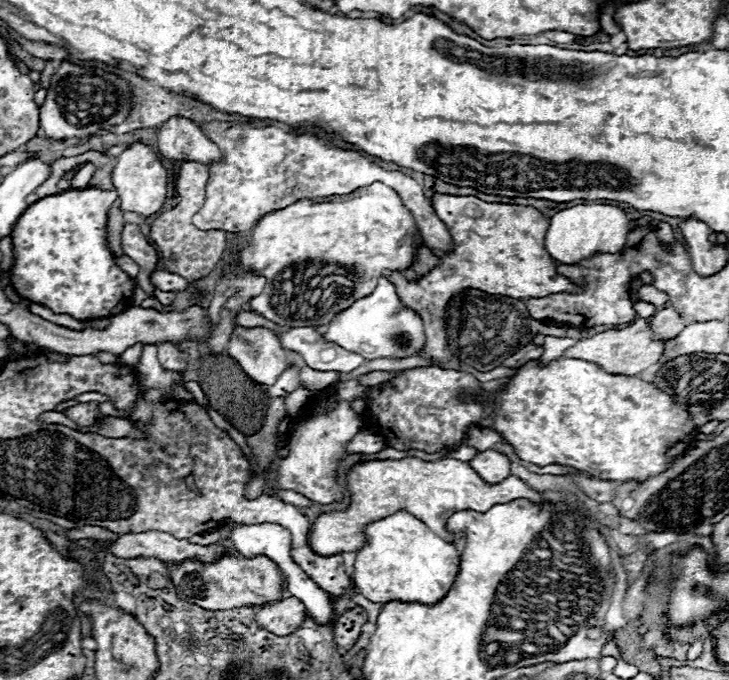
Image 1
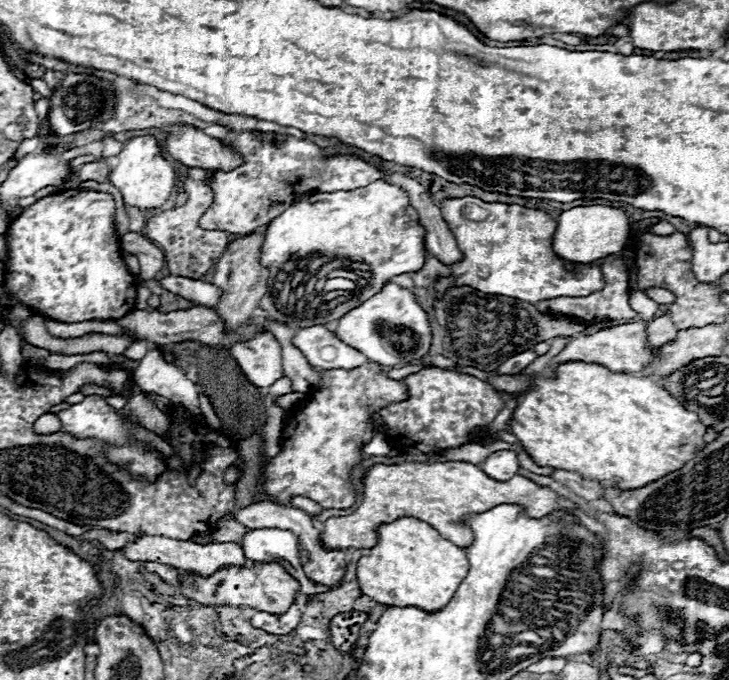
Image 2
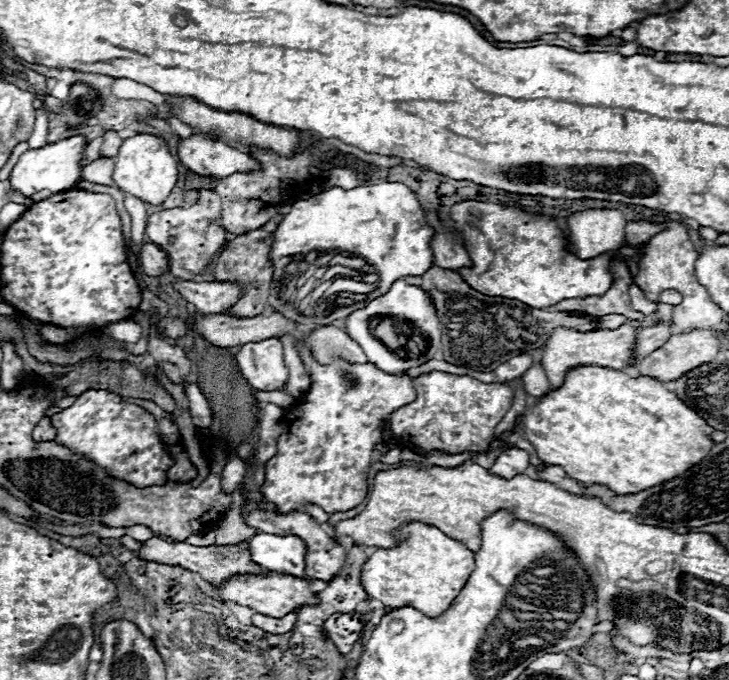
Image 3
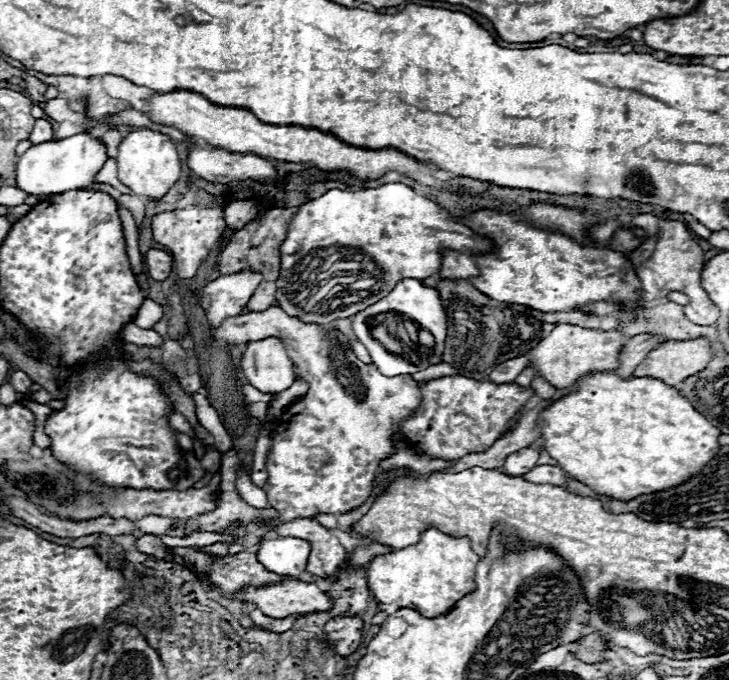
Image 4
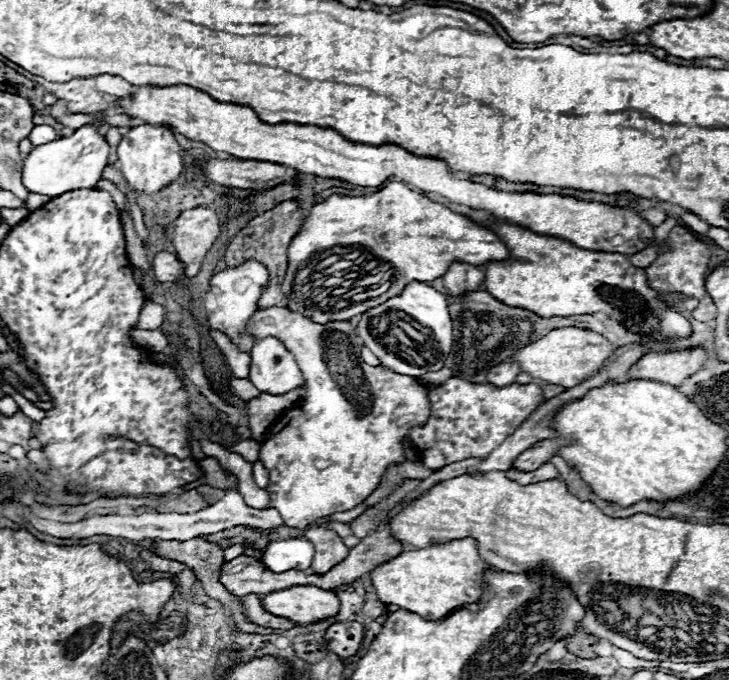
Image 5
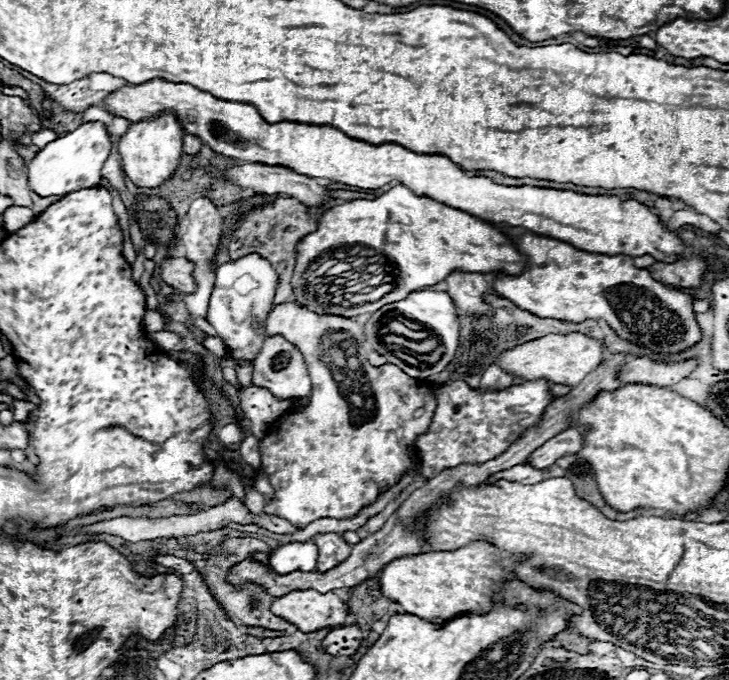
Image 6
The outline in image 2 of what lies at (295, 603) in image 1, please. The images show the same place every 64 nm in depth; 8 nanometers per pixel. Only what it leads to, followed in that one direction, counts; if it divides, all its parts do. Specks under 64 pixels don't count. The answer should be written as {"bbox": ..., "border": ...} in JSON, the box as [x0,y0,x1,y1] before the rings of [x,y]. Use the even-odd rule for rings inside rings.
{"bbox":[258,602,302,634],"border":[[[294,602],[286,614],[268,614],[268,612],[258,612],[258,628],[270,632],[270,634],[286,634],[292,632],[300,624],[300,606],[302,602]]]}

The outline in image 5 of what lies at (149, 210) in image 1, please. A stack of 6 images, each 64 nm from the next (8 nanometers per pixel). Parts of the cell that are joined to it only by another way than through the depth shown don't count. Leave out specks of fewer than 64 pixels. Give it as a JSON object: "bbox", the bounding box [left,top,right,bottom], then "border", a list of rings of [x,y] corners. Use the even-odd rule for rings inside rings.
{"bbox":[118,124,182,192],"border":[[[140,124],[130,128],[118,144],[118,168],[124,180],[138,192],[158,192],[178,178],[182,170],[180,144],[166,124]]]}

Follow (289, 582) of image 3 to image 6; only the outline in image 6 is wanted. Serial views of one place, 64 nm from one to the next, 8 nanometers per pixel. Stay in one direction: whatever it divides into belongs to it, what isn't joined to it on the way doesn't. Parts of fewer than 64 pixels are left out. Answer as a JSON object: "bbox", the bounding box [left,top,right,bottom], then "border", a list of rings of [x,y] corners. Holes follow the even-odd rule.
{"bbox":[272,590,348,632],"border":[[[296,590],[276,598],[272,612],[294,624],[300,632],[346,626],[348,606],[334,592],[320,594],[316,590]]]}

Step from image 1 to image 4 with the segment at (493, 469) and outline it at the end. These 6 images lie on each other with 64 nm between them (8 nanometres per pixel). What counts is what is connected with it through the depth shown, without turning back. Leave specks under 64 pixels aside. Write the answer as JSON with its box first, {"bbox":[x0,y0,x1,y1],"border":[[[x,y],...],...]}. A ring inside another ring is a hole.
{"bbox":[502,444,542,476],"border":[[[534,444],[534,446],[528,446],[524,450],[510,454],[504,462],[502,472],[508,476],[522,476],[522,474],[530,472],[530,468],[534,468],[538,462],[540,452],[542,452],[542,444]]]}

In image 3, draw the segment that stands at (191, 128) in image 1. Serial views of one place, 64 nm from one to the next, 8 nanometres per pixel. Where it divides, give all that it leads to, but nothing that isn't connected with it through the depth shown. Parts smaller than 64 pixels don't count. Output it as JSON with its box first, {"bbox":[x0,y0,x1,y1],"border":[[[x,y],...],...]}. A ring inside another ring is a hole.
{"bbox":[178,134,260,178],"border":[[[204,134],[182,138],[178,144],[180,162],[204,178],[226,178],[234,172],[260,170],[258,160],[248,152],[226,146],[220,140],[210,140]]]}

